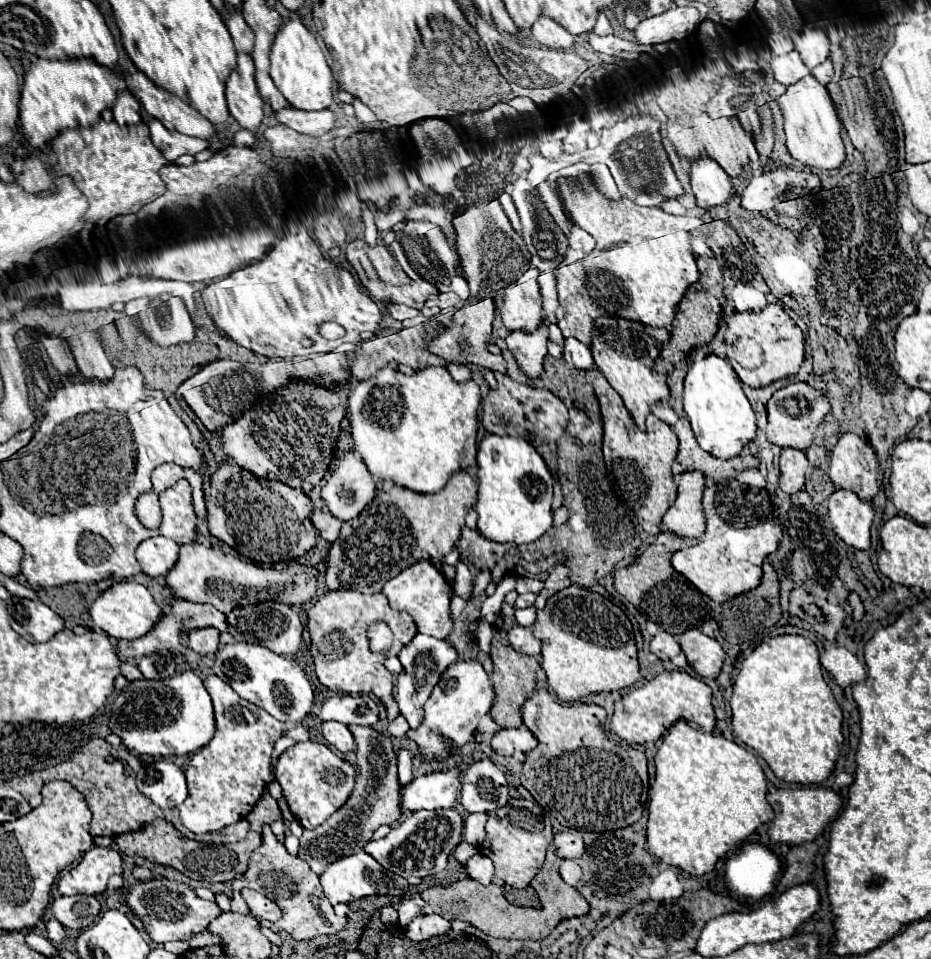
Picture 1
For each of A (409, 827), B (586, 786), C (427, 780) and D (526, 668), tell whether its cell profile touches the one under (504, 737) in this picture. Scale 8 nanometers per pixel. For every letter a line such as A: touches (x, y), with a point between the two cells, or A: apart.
A: apart
B: touches (534, 736)
C: apart
D: touches (512, 727)

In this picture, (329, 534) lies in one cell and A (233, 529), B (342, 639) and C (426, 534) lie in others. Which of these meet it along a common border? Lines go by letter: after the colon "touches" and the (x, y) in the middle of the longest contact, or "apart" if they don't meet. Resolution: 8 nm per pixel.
A: touches (313, 526)
B: apart
C: touches (339, 535)

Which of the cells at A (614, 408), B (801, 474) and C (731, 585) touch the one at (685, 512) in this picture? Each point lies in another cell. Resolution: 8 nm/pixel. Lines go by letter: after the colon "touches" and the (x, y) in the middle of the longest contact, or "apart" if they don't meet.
A: touches (674, 499)
B: apart
C: touches (703, 509)

